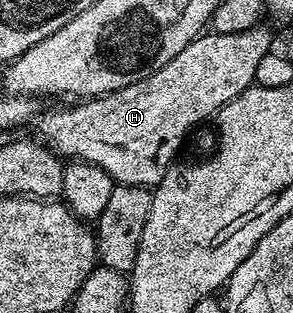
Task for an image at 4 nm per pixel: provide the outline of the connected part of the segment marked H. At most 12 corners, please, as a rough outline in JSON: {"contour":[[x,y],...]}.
{"contour":[[264,25],[202,33],[150,78],[42,113],[58,155],[156,187],[254,85]]}

